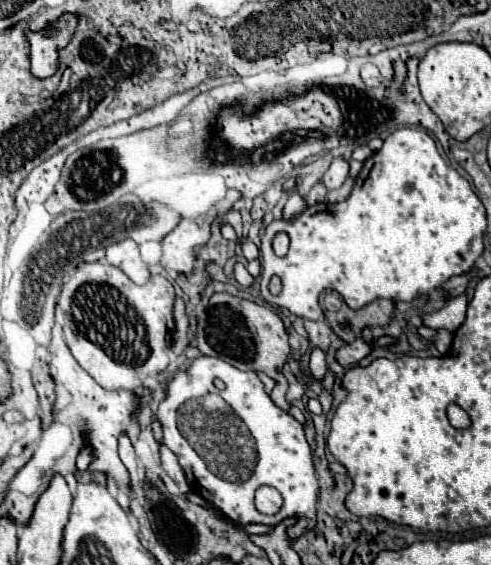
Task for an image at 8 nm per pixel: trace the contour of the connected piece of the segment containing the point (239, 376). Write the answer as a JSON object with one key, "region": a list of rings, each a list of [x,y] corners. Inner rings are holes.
{"region":[[[201,355],[193,361],[193,365],[187,371],[179,371],[169,381],[167,397],[161,401],[157,409],[157,419],[163,425],[163,443],[177,455],[179,465],[183,467],[189,484],[196,487],[198,493],[205,500],[213,503],[225,517],[241,525],[245,523],[277,525],[285,517],[295,515],[297,517],[295,537],[299,537],[303,531],[315,525],[319,483],[317,483],[317,475],[313,467],[311,447],[305,439],[303,427],[289,413],[279,409],[271,401],[271,397],[265,393],[263,383],[259,381],[257,373],[239,371],[221,359]],[[215,379],[221,379],[225,383],[223,391],[219,391],[213,385]],[[203,393],[219,393],[231,405],[231,409],[235,409],[235,413],[239,413],[239,417],[247,421],[247,427],[251,429],[249,435],[253,437],[251,451],[231,451],[231,445],[205,445],[205,451],[207,451],[207,457],[205,457],[205,453],[201,455],[193,445],[187,445],[187,441],[179,437],[179,429],[175,429],[175,409],[179,409],[179,405],[183,405],[187,397],[203,397]],[[199,457],[209,465],[209,469],[207,465],[203,465],[203,461],[199,461]],[[261,485],[275,487],[283,495],[283,507],[279,513],[263,515],[255,509],[253,497]]]}

